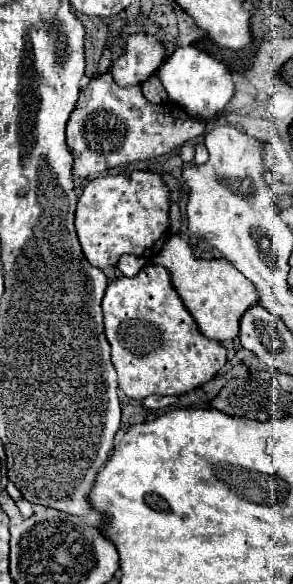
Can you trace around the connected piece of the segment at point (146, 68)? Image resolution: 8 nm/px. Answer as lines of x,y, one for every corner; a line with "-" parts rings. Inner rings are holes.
132,33
126,39
124,53
112,63
110,75
114,75
120,87
132,87
152,77
166,61
166,47
146,33

